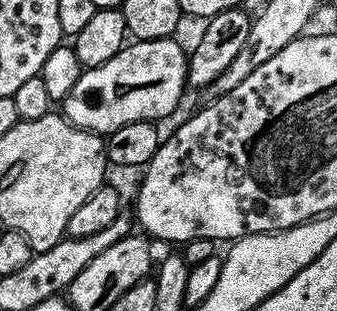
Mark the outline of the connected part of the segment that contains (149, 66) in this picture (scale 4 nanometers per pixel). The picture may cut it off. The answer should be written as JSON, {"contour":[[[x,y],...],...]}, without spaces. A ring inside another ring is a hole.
{"contour":[[[172,37],[133,40],[114,59],[81,72],[74,91],[64,97],[63,116],[79,129],[101,135],[118,131],[126,123],[159,122],[159,117],[170,116],[180,105],[180,96],[188,85],[188,59],[186,49]]]}

